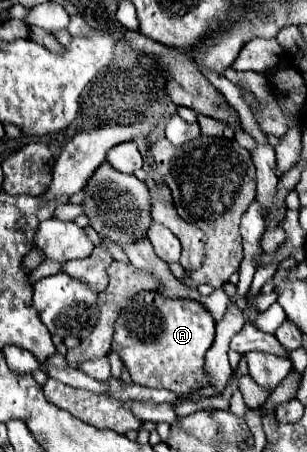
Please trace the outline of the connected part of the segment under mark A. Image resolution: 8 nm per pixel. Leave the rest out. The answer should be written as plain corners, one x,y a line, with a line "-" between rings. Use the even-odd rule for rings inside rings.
141,291
121,311
111,351
123,359
133,383
169,389
179,397
187,397
209,385
209,377
205,377
205,353
213,337
215,321
197,301
167,299
153,291

